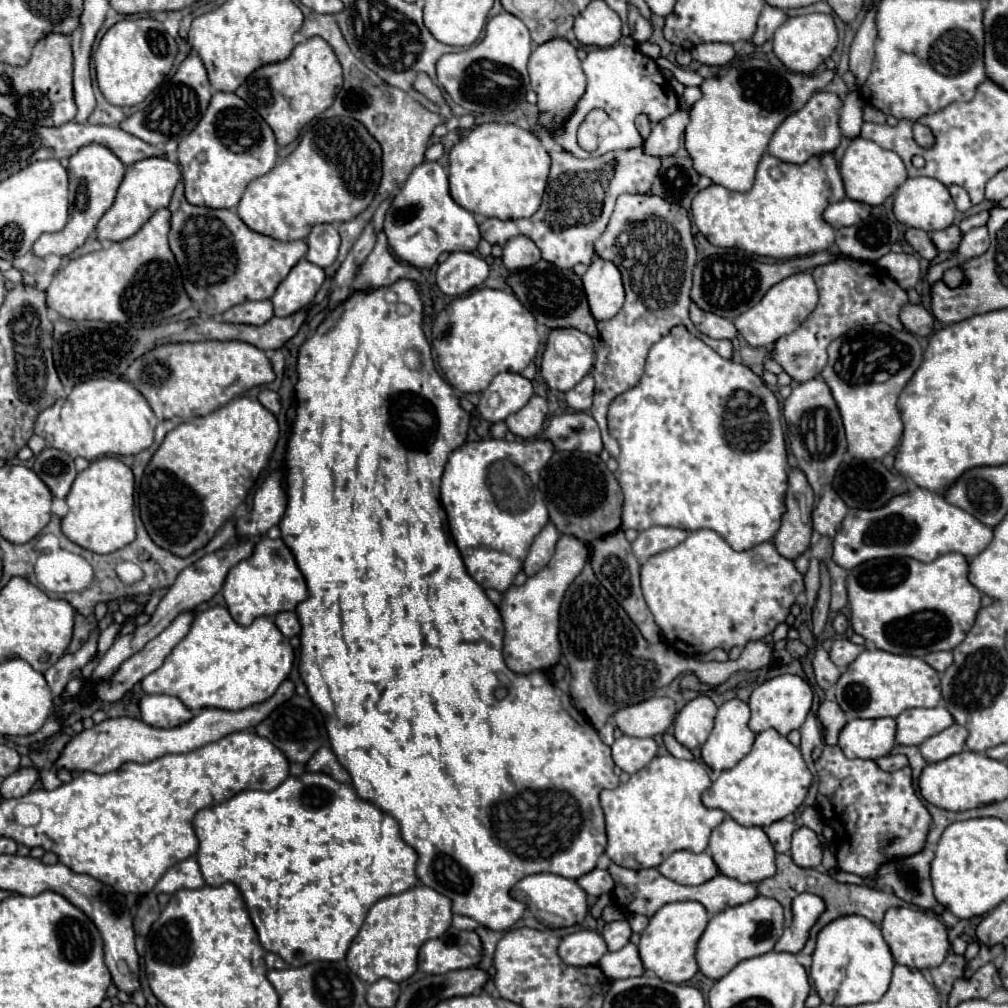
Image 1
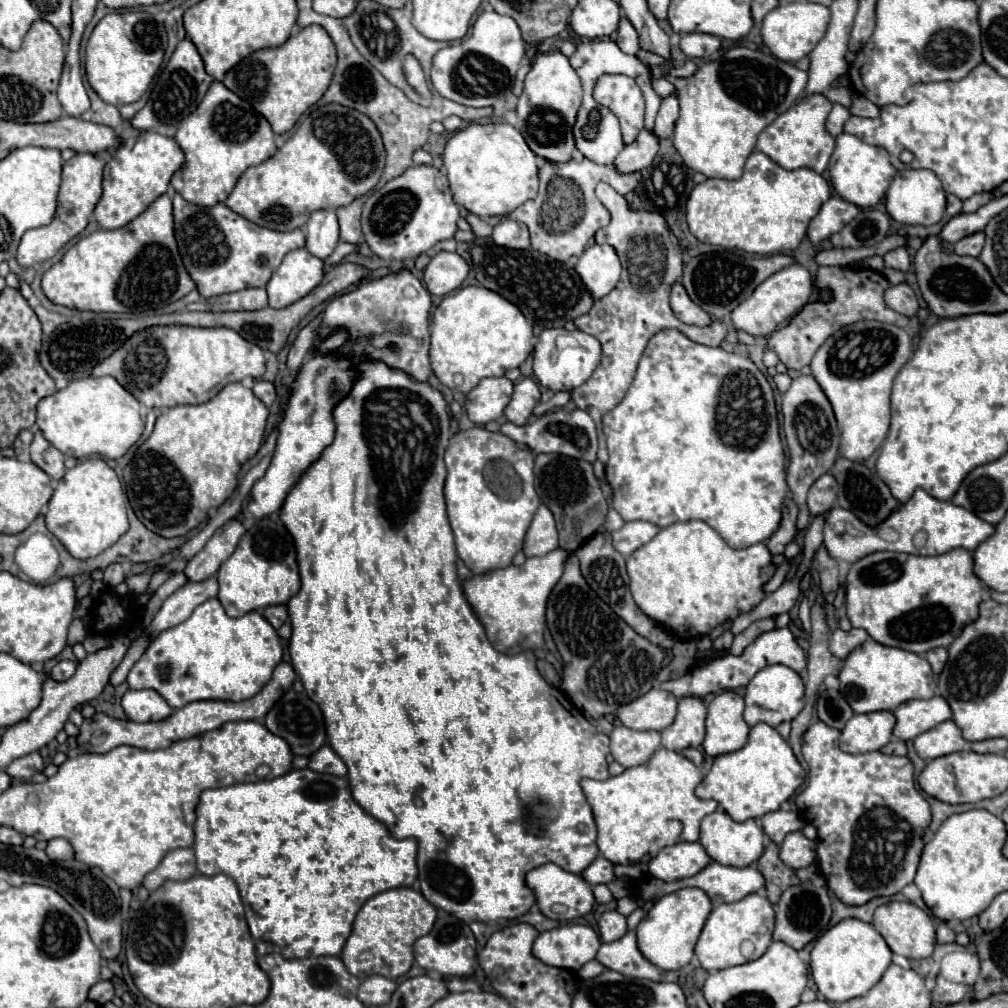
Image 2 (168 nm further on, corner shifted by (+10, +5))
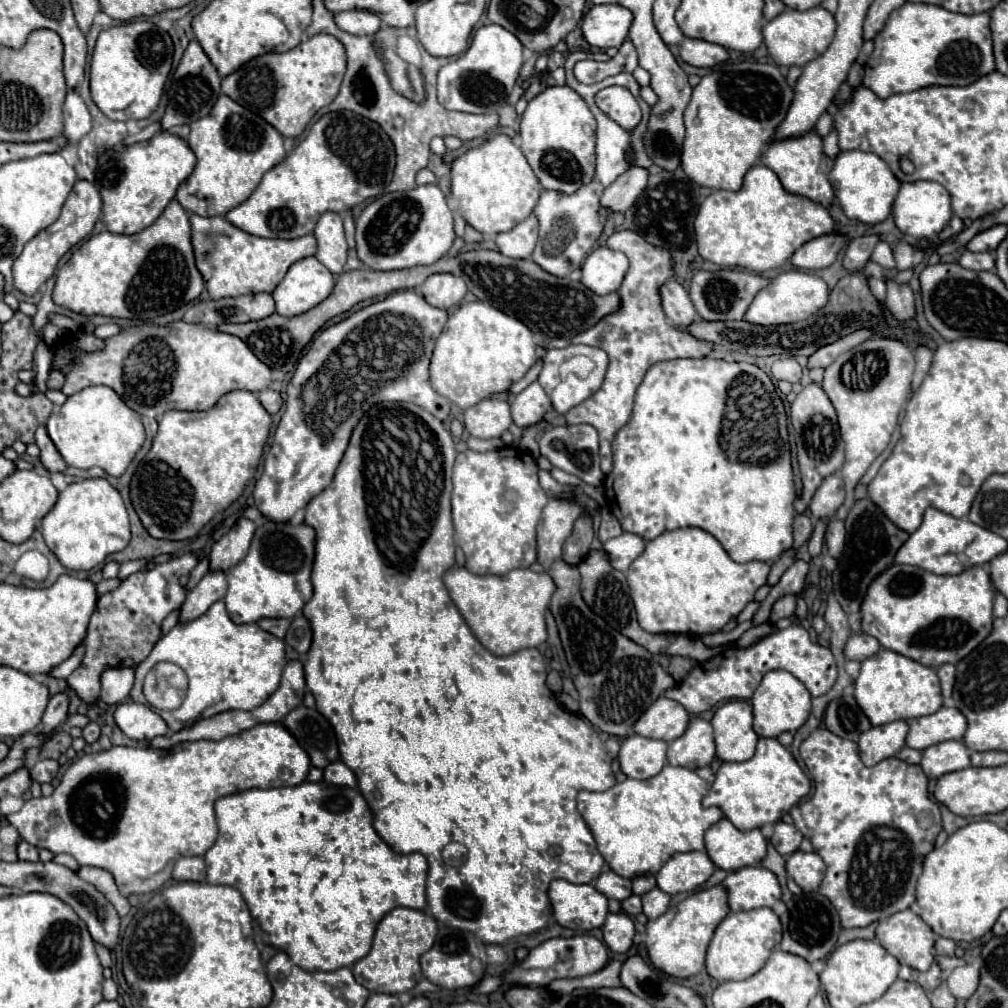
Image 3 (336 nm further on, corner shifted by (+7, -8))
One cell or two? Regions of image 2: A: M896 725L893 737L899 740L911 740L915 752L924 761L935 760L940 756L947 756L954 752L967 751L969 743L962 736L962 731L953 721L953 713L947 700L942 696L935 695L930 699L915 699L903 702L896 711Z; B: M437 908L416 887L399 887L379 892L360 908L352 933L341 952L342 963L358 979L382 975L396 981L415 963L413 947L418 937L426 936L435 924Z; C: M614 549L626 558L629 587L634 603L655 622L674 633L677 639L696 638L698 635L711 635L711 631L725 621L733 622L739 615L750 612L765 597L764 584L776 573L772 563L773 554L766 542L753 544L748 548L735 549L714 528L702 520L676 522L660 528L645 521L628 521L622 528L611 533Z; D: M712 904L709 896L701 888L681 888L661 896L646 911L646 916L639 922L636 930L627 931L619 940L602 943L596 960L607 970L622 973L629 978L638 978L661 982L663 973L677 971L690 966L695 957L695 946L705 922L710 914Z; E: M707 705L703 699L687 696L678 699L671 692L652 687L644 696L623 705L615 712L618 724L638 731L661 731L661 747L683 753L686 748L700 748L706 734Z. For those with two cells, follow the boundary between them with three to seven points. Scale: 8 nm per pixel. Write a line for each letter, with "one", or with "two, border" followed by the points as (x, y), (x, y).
A: two, border (952, 719), (946, 719), (938, 723), (912, 740)
B: one
C: two, border (660, 528), (648, 541), (635, 549), (626, 558)
D: two, border (635, 930), (637, 948), (662, 973)
E: two, border (679, 699), (673, 720), (661, 731)

